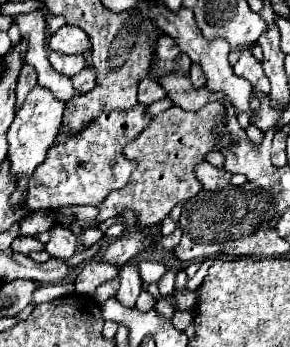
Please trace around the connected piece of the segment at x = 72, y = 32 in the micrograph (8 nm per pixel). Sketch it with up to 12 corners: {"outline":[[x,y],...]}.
{"outline":[[63,25],[49,47],[65,55],[91,51],[83,29]]}

